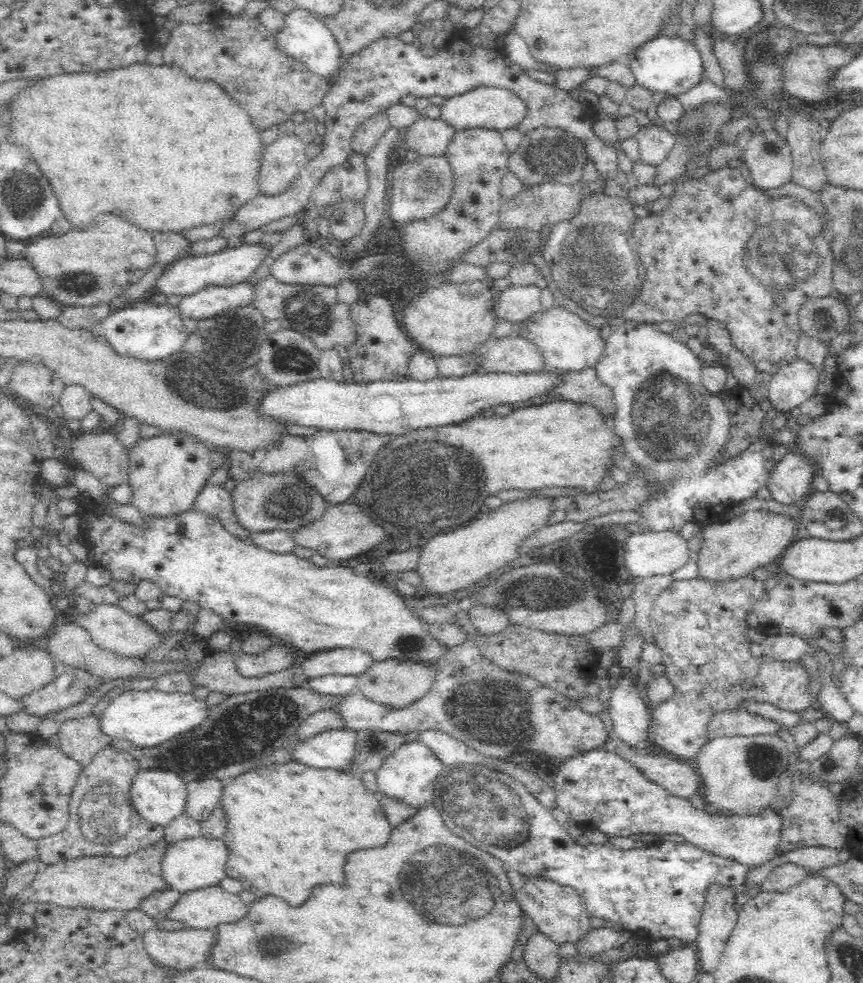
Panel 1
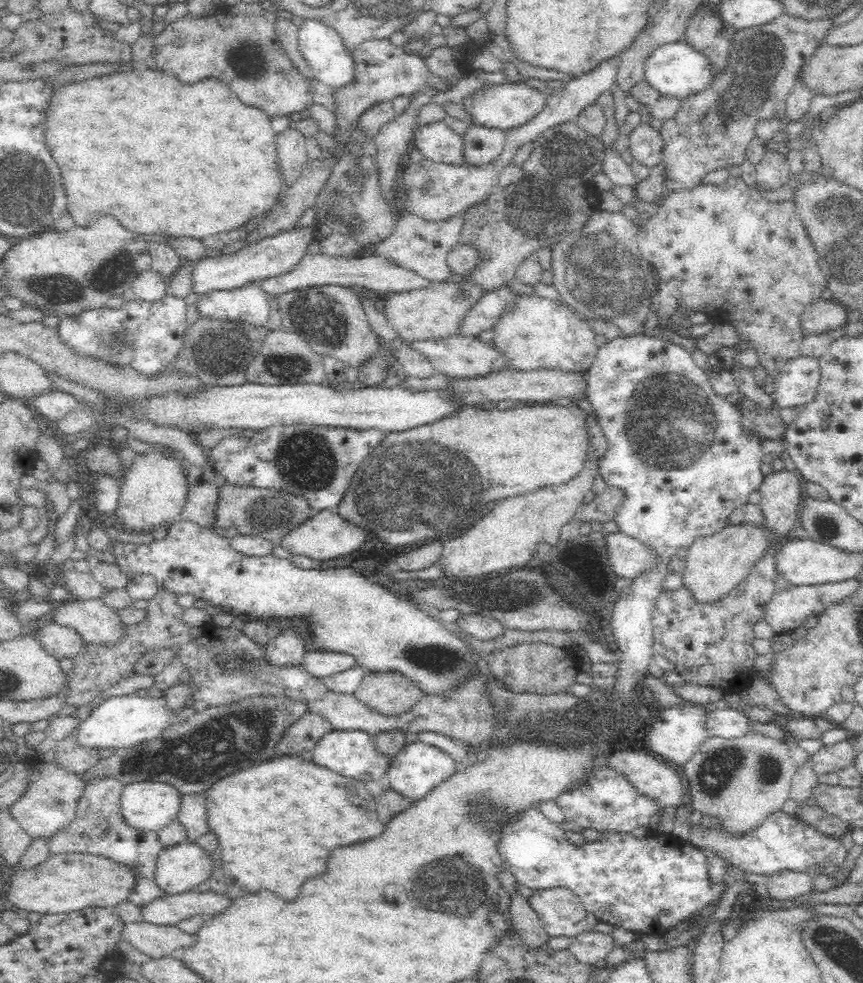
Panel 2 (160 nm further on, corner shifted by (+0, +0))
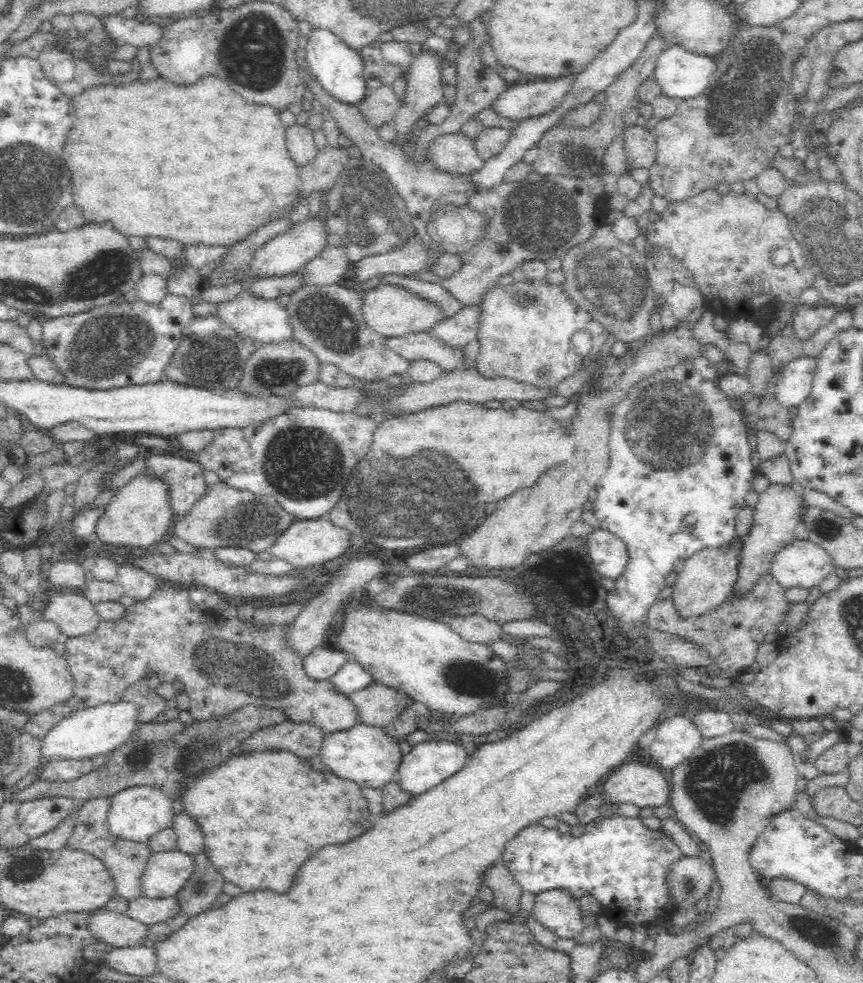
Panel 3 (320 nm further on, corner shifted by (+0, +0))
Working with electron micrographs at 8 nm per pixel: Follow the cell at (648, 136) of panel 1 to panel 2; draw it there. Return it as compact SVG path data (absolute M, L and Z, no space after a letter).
M641 124L629 135L628 150L634 160L652 168L663 160L663 137L649 124Z

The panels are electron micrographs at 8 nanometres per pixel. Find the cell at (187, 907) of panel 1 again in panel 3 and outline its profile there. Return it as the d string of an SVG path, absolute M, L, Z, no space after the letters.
M174 896L166 898L142 897L129 901L126 913L130 918L147 925L160 925L165 920L178 916L180 911L180 899Z

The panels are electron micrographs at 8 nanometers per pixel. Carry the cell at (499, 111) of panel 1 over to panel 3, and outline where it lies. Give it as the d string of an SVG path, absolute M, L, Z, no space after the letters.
M554 77L550 80L530 81L524 84L510 83L492 104L492 112L500 118L518 123L522 120L541 116L558 106L570 88L569 77Z

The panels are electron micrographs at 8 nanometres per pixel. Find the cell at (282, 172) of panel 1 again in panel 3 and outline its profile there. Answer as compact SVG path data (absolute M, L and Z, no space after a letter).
M297 123L286 127L285 132L284 143L290 159L298 168L307 166L320 152L315 145L313 133Z

